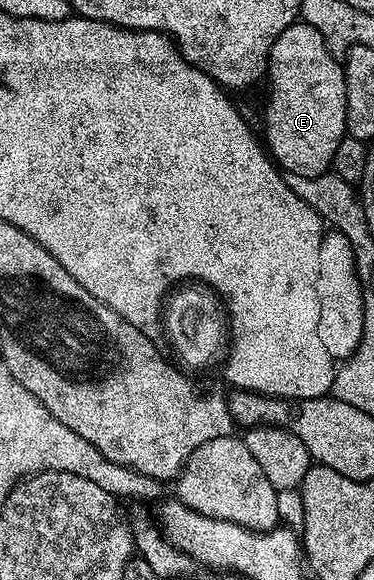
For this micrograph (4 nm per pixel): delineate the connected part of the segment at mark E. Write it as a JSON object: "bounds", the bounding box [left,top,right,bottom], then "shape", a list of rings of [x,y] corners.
{"bounds":[263,23,347,177],"shape":[[[304,23],[287,26],[268,51],[269,102],[265,105],[263,141],[269,156],[286,174],[317,177],[321,173],[330,172],[335,147],[339,147],[339,143],[347,135],[345,131],[347,87],[342,62],[329,50],[323,35],[319,35],[315,27]]]}

